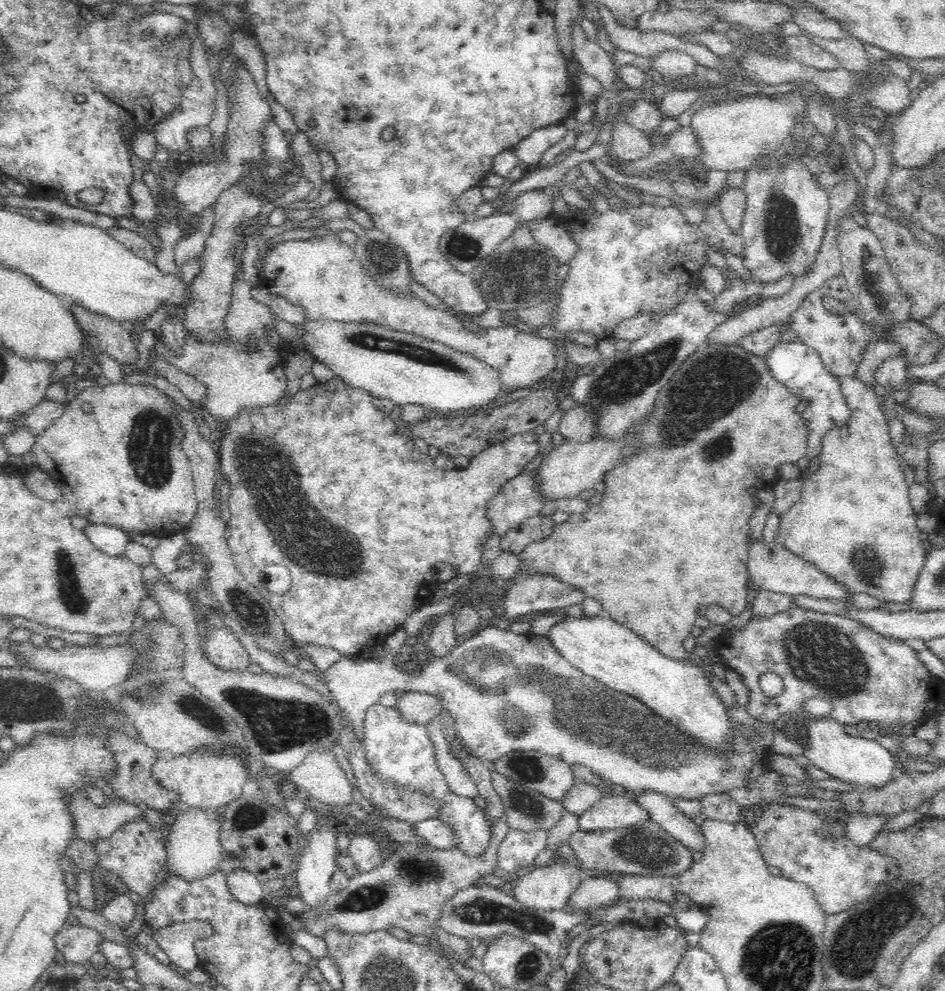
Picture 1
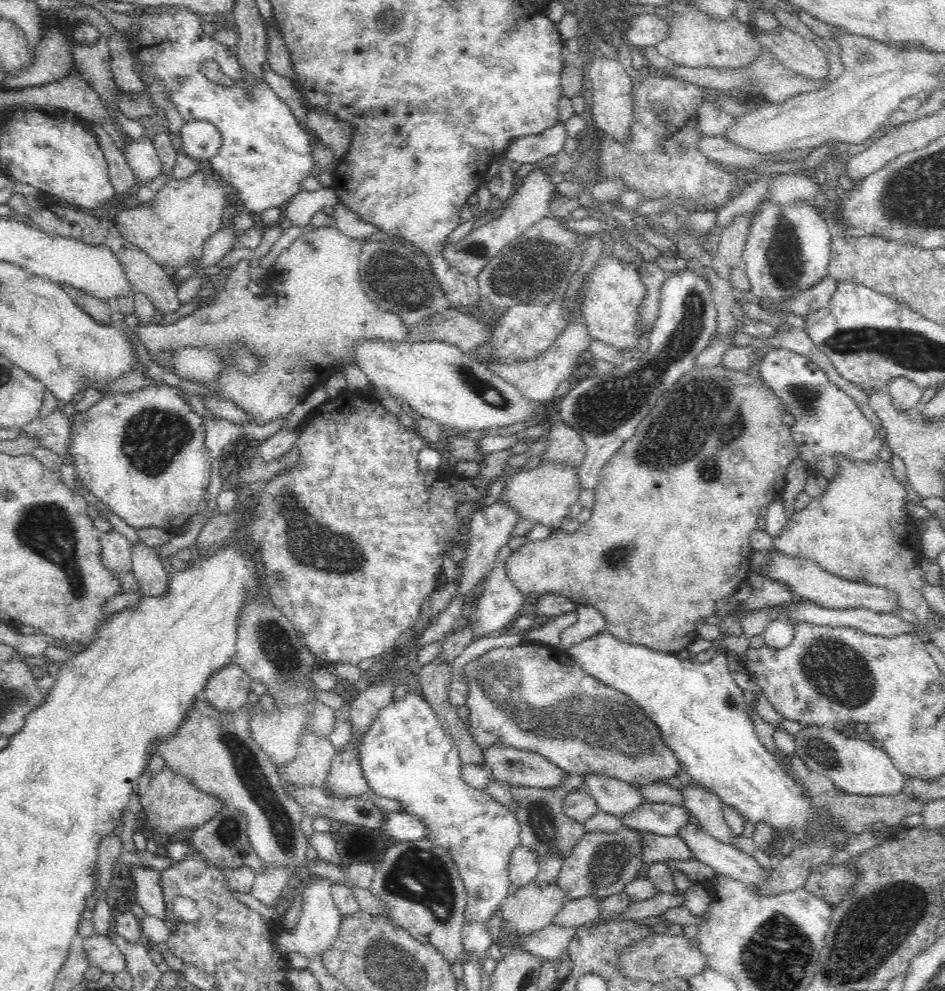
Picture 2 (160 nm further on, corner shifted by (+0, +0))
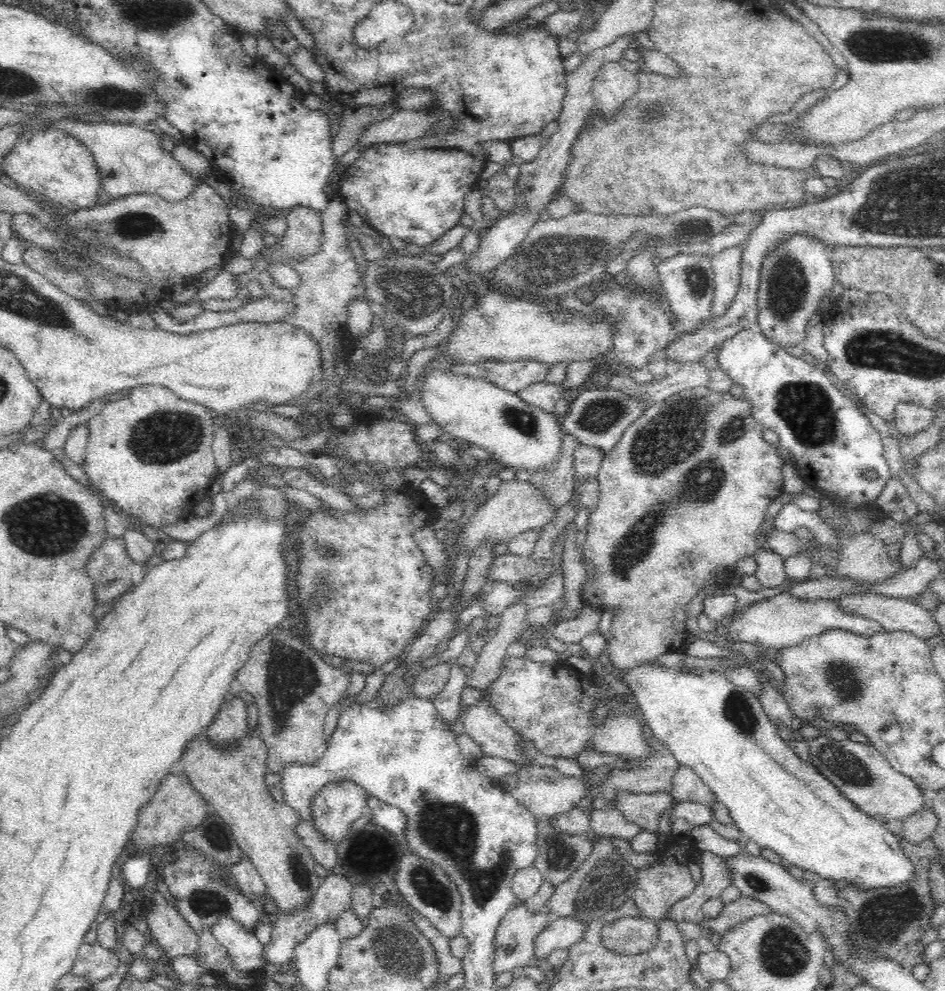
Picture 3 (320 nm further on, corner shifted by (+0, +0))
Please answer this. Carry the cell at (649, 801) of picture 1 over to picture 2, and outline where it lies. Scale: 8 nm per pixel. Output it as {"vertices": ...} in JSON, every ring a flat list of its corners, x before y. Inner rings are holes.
{"vertices":[[689,822,678,834,694,853,696,860,711,866,715,873,758,887,766,886,772,871,766,871,756,858,735,846,720,842,698,823]]}

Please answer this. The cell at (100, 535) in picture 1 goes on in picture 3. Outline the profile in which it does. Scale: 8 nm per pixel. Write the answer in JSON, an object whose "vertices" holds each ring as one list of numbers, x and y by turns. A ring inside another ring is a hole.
{"vertices":[[108,537,85,564,87,575,94,581,97,605,114,604,124,593,131,592,146,569,130,559,123,537]]}

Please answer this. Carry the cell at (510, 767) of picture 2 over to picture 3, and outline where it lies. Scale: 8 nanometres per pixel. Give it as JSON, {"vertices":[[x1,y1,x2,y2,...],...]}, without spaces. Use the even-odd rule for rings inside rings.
{"vertices":[[480,700,478,704,466,705,459,711,462,722,466,727,468,734,483,749,483,756,497,756,498,758,506,758,519,763,521,770,526,765,534,765,529,762,527,756,520,751,520,738,510,726,505,724,500,713,496,713,496,707,486,701]]}

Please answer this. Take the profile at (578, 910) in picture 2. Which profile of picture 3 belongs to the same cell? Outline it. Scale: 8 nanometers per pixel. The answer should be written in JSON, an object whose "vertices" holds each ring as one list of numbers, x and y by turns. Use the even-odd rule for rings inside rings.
{"vertices":[[565,916,554,918,534,939,535,953,532,964,539,966,554,950,568,949,572,944,576,944,588,926,588,923,575,918]]}

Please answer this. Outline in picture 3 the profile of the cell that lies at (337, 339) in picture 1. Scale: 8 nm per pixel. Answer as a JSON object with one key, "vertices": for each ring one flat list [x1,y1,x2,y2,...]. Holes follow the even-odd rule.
{"vertices":[[449,368,430,371,427,379,424,379,424,375,420,377,423,382,419,380,414,386,416,386,416,390,418,388,421,391,423,406,432,420,442,426,448,438,451,440,460,439,466,444,480,446,492,454,492,460,498,462,502,467,513,468,515,472,529,470,530,473,534,473,542,468,545,472,554,470,564,434,557,415,548,414,541,408,526,404,516,394,512,394,487,380,449,372]]}

